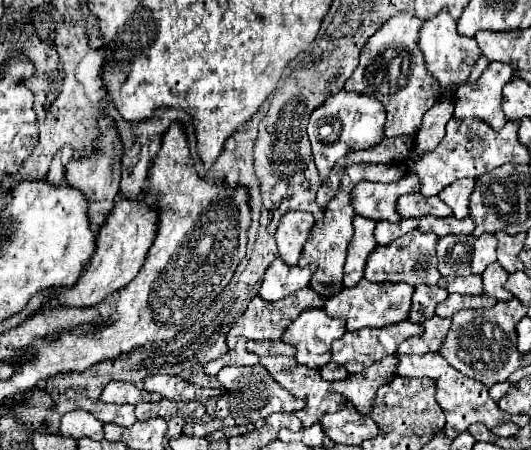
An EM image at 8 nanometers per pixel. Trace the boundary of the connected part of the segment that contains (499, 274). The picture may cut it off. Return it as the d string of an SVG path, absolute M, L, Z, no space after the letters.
M490 265L490 269L486 269L486 273L482 273L484 279L484 293L490 297L496 297L498 301L510 301L514 295L510 291L504 289L504 283L508 279L508 273L498 265Z

